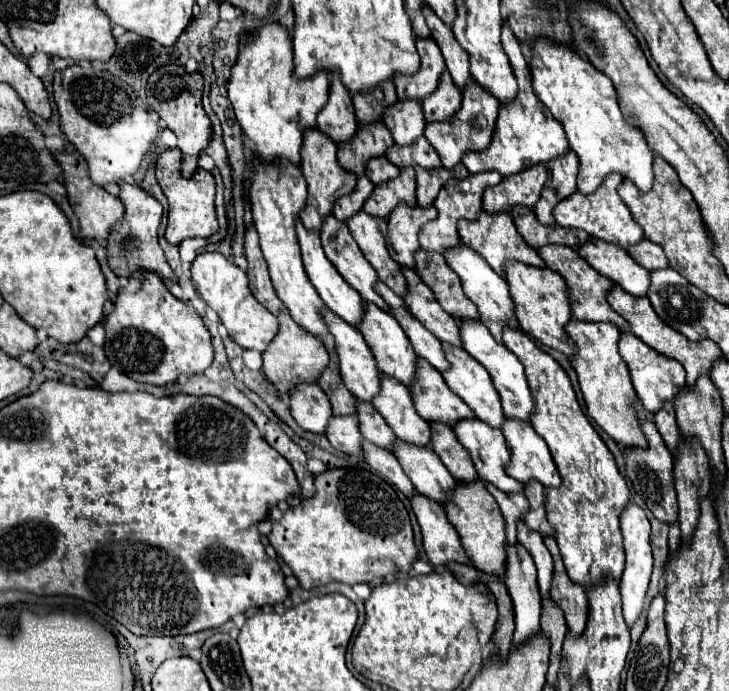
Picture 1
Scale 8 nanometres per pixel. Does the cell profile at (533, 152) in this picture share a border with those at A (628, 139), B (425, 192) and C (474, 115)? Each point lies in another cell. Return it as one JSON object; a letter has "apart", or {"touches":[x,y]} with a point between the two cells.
{"A":{"touches":[548,108]},"B":{"touches":[466,167]},"C":{"touches":[490,140]}}

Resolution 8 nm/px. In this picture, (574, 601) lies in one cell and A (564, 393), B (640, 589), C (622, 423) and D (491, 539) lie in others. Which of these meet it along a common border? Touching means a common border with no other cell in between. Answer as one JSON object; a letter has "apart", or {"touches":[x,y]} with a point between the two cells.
{"A":{"touches":[565,567]},"B":"apart","C":"apart","D":"apart"}

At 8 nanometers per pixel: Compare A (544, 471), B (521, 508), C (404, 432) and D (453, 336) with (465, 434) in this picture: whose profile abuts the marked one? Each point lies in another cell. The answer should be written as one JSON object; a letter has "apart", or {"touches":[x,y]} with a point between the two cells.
{"A":{"touches":[509,460]},"B":{"touches":[502,489]},"C":"apart","D":"apart"}

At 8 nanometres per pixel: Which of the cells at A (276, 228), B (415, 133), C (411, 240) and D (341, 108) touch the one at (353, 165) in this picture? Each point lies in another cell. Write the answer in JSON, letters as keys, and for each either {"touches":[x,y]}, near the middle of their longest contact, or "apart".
{"A":"apart","B":{"touches":[388,131]},"C":"apart","D":{"touches":[352,138]}}

